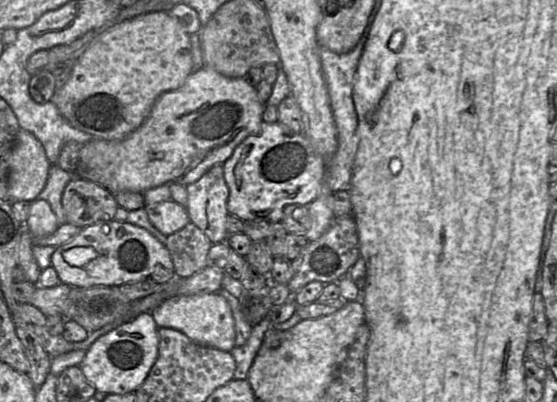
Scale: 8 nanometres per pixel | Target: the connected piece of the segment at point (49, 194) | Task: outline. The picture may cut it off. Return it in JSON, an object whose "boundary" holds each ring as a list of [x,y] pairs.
{"boundary":[[[56,164],[50,166],[46,185],[37,199],[48,202],[54,212],[58,225],[66,223],[66,216],[62,207],[62,194],[67,184],[73,179],[73,176],[61,169]]]}

